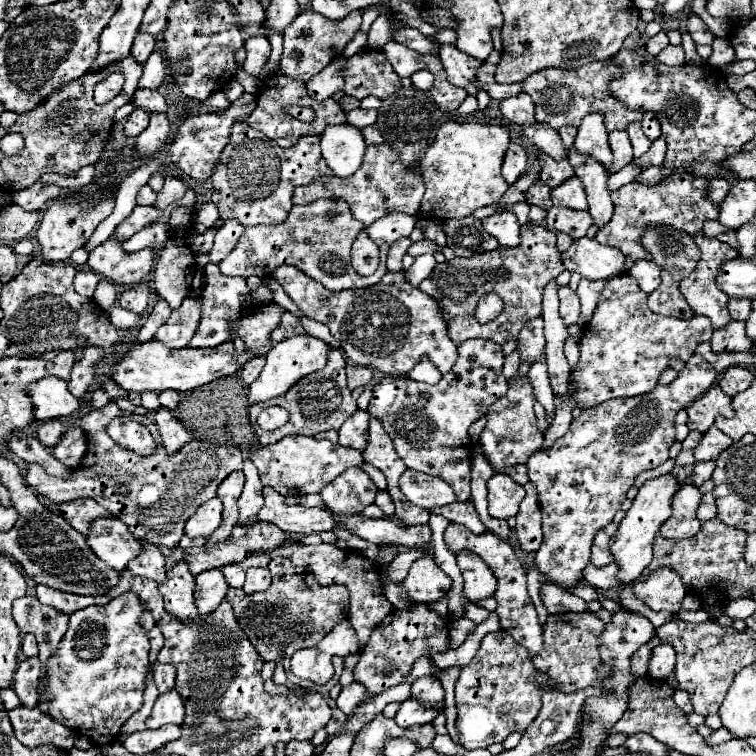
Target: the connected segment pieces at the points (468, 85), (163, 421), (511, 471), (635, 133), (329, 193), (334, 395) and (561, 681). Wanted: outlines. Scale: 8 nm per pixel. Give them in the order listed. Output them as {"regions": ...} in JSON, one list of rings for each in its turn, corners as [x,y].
{"regions":[[[[444,45],[438,53],[446,73],[448,73],[448,81],[456,87],[464,87],[470,95],[476,95],[478,89],[472,85],[472,79],[476,77],[478,67],[482,65],[482,61],[472,59],[468,55],[464,55],[462,51],[458,51],[456,45]]],[[[160,407],[152,417],[154,417],[154,423],[158,425],[158,431],[162,435],[164,449],[168,453],[174,453],[176,449],[184,447],[192,439],[192,435],[184,427],[184,423],[170,409]]],[[[520,465],[520,467],[508,467],[508,469],[504,469],[502,473],[510,475],[518,485],[526,485],[526,483],[528,483],[528,471],[526,471],[526,465]]],[[[640,121],[630,123],[628,129],[626,129],[626,133],[630,135],[630,141],[632,141],[632,147],[634,147],[634,157],[642,157],[650,149],[652,141],[644,135],[644,131],[640,127]]],[[[380,143],[380,145],[368,145],[364,161],[354,175],[344,177],[344,179],[342,177],[320,177],[308,185],[300,185],[294,189],[292,201],[294,205],[306,205],[320,197],[332,197],[332,199],[342,197],[350,203],[352,215],[364,225],[370,225],[376,219],[392,211],[416,215],[422,195],[424,195],[424,181],[422,181],[420,165],[416,163],[412,167],[406,167],[400,161],[400,155],[396,153],[396,149],[392,149],[388,143]]],[[[330,349],[328,353],[328,369],[322,369],[312,373],[292,386],[292,391],[288,391],[288,395],[280,395],[272,401],[268,401],[268,407],[272,405],[280,405],[284,409],[290,411],[290,419],[284,427],[280,427],[274,431],[265,432],[257,425],[258,413],[262,409],[266,409],[266,405],[252,405],[250,407],[250,423],[254,428],[254,433],[260,441],[260,445],[266,446],[278,442],[282,437],[290,434],[305,435],[314,437],[316,433],[322,433],[322,431],[328,431],[328,429],[340,429],[342,423],[354,415],[358,411],[356,407],[356,401],[352,399],[348,387],[346,387],[346,373],[344,373],[344,367],[346,367],[346,359],[342,355],[340,349]]],[[[558,613],[550,615],[544,625],[544,649],[532,657],[536,669],[548,673],[558,683],[558,691],[572,693],[584,687],[598,687],[602,677],[608,677],[608,667],[600,663],[598,635],[604,631],[604,621],[594,613]]]]}

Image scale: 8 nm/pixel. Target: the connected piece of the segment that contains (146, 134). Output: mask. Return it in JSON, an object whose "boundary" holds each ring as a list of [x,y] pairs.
{"boundary":[[[152,113],[150,115],[150,125],[146,131],[142,131],[136,139],[136,151],[144,155],[154,155],[168,139],[170,133],[170,123],[166,113]]]}

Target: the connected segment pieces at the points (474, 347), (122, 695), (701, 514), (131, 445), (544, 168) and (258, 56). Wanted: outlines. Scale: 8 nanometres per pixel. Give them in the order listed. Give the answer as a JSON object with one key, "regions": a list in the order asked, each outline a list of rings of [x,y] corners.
{"regions":[[[[470,339],[458,345],[458,353],[456,367],[436,385],[418,383],[408,377],[382,379],[372,387],[368,413],[384,425],[408,469],[440,477],[454,489],[458,501],[466,501],[470,497],[472,459],[468,427],[484,417],[488,407],[508,391],[508,383],[502,375],[502,347],[494,341]]],[[[124,593],[118,595],[108,605],[86,607],[70,615],[70,627],[58,645],[56,653],[46,663],[46,689],[38,689],[38,709],[52,717],[54,721],[66,725],[80,735],[86,735],[96,747],[104,747],[118,739],[120,727],[142,707],[142,695],[146,689],[146,675],[150,671],[148,651],[150,643],[146,631],[138,623],[140,615],[146,609],[142,607],[138,595]]],[[[706,481],[704,485],[698,487],[700,493],[702,493],[702,503],[696,511],[696,517],[700,521],[710,521],[710,519],[716,519],[716,505],[714,505],[714,497],[712,497],[712,489],[714,489],[714,483],[712,481]]],[[[114,417],[108,423],[108,435],[122,449],[128,449],[128,451],[132,451],[140,457],[152,455],[154,449],[156,449],[156,441],[150,435],[150,431],[144,425],[132,421],[130,417]]],[[[540,153],[540,179],[550,187],[558,187],[560,183],[564,183],[566,179],[570,179],[574,175],[574,169],[568,161],[568,157],[564,157],[562,161],[556,161],[556,159],[550,159],[550,155],[546,153]]],[[[254,35],[250,37],[246,43],[246,61],[244,61],[244,71],[258,77],[258,73],[262,71],[262,67],[266,65],[268,57],[270,57],[270,43],[264,35]]]]}

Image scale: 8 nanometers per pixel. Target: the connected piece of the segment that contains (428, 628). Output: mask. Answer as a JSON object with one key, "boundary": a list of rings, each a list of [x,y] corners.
{"boundary":[[[418,603],[412,605],[412,611],[400,611],[394,609],[370,635],[370,641],[366,643],[356,667],[354,667],[354,681],[362,683],[368,693],[378,695],[386,691],[388,687],[394,687],[404,681],[404,677],[410,673],[414,661],[422,655],[428,655],[428,649],[434,647],[436,651],[444,651],[448,645],[448,619],[438,617],[434,611],[428,609],[428,605]]]}

